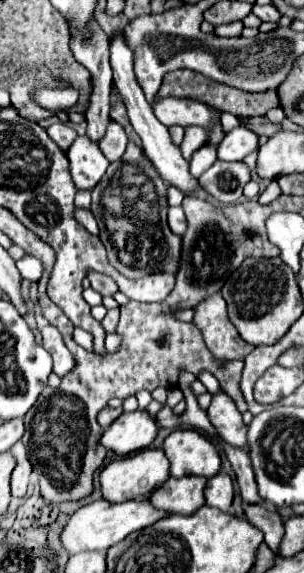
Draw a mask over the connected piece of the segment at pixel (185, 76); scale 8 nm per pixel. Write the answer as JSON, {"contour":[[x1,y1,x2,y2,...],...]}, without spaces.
{"contour":[[174,70,174,72,168,72,164,76,162,86,160,86,160,92,158,92,158,98,164,98,164,96,200,100,202,104,208,104,210,108,218,108,220,112,230,112,230,114,236,114,240,118,264,116,270,108,276,108,278,106,276,90,248,94,248,92,242,92,242,90,236,90,236,88,230,88,230,86,224,86,224,84,218,84,218,82,212,82,212,80,208,80,202,74,196,74,192,70]]}

